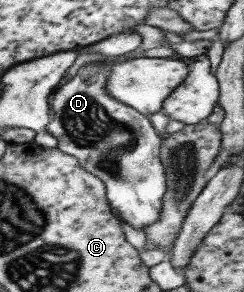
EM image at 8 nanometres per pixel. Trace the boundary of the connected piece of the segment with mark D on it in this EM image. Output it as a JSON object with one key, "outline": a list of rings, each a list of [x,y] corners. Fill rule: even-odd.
{"outline":[[[98,64],[83,65],[75,70],[73,78],[54,89],[49,102],[53,120],[47,123],[46,129],[57,139],[56,147],[61,152],[75,157],[85,172],[100,180],[110,211],[133,228],[145,230],[147,225],[159,218],[162,194],[166,191],[164,168],[158,157],[162,136],[155,132],[147,116],[108,95],[103,67]]]}

